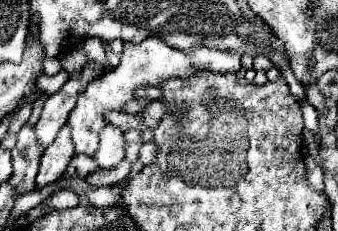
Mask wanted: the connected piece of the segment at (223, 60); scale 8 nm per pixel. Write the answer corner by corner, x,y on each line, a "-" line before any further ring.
145,39
141,43
125,43
121,53
121,63
103,73
101,79
95,79
89,83
89,87
79,95
75,109
69,113
67,127
71,129
71,139
75,145
75,151
93,157
93,153
99,147
99,133
103,127
109,125
105,119
105,111
123,111
125,103
135,99
135,91
143,85
161,85
169,79
185,79
187,75
193,75
193,71
213,71
213,73
229,73
239,71
241,53
235,51
213,51
207,47
195,47
191,55
167,47
161,39

